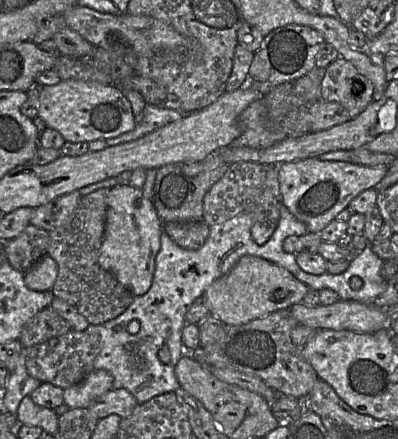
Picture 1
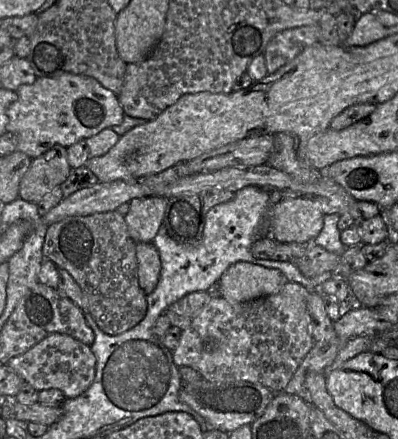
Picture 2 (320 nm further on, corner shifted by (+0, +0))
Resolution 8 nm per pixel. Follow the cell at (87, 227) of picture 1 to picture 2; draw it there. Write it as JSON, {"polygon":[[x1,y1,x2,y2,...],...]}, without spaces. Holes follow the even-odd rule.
{"polygon":[[116,210,88,216,67,217,48,225,42,254,58,269,64,269,72,276,87,299,88,312,104,333,111,336,119,335,136,326,145,317,147,300,138,281,136,243,129,235,124,216]]}

